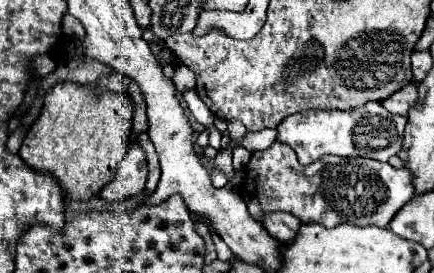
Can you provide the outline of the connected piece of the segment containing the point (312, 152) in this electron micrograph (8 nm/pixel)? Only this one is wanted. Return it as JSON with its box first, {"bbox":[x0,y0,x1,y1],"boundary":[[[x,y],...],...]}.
{"bbox":[276,102,406,164],"boundary":[[[366,102],[350,110],[306,110],[288,116],[276,128],[276,142],[288,144],[300,164],[310,164],[326,154],[336,156],[362,156],[388,162],[402,148],[406,118],[388,112],[380,102]]]}

